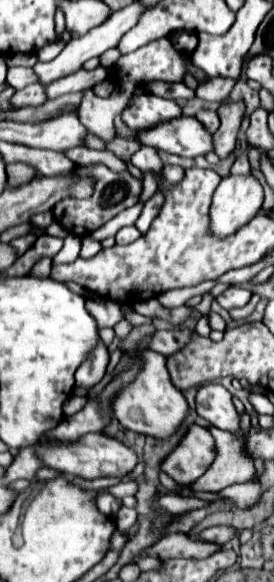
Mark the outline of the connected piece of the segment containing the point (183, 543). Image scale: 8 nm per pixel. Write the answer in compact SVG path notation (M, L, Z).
M174 533L174 535L164 535L160 541L156 541L154 545L142 549L138 555L132 557L130 565L136 565L138 559L142 557L154 557L160 561L168 561L168 559L176 559L176 557L188 557L188 559L202 559L208 557L212 553L216 553L220 549L220 545L214 543L198 543L198 539L190 539L186 533Z

